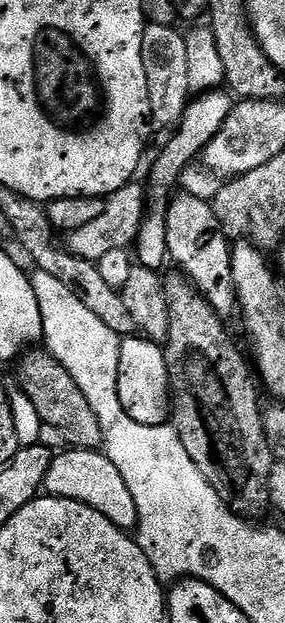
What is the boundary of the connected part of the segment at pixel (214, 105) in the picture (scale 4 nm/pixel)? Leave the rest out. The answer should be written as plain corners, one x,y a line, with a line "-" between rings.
207,91
201,95
195,96
187,105
184,115
181,121
178,122
174,133
170,137
170,142
163,147
158,153
158,158
154,161
154,166
150,169
150,181
148,180
148,192
146,195
146,218
142,221
140,227
140,235
136,242
136,250
138,249
138,257
136,253
137,264
148,267
149,269
161,270
162,264
167,264
168,261
168,223
166,222
166,209
170,205
172,200
172,194
179,188
182,180
182,172
185,169
191,168
201,158
202,150
206,148
206,145
212,140
224,127
224,119
228,119
228,115
231,111
229,104
222,105
221,92

